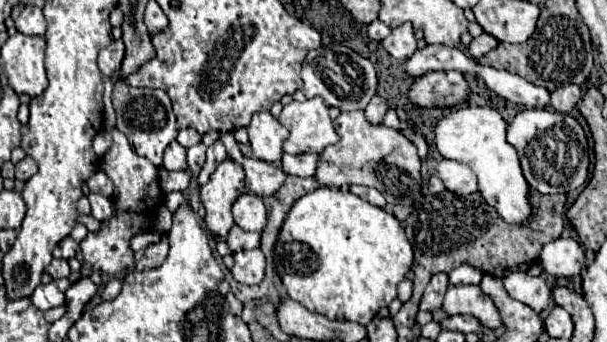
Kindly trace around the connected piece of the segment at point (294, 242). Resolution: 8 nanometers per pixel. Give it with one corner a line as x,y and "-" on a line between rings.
318,187
292,205
280,229
276,257
288,297
302,303
308,311
328,319
368,325
382,307
388,307
390,301
396,299
396,287
412,267
412,245
394,215
350,191

